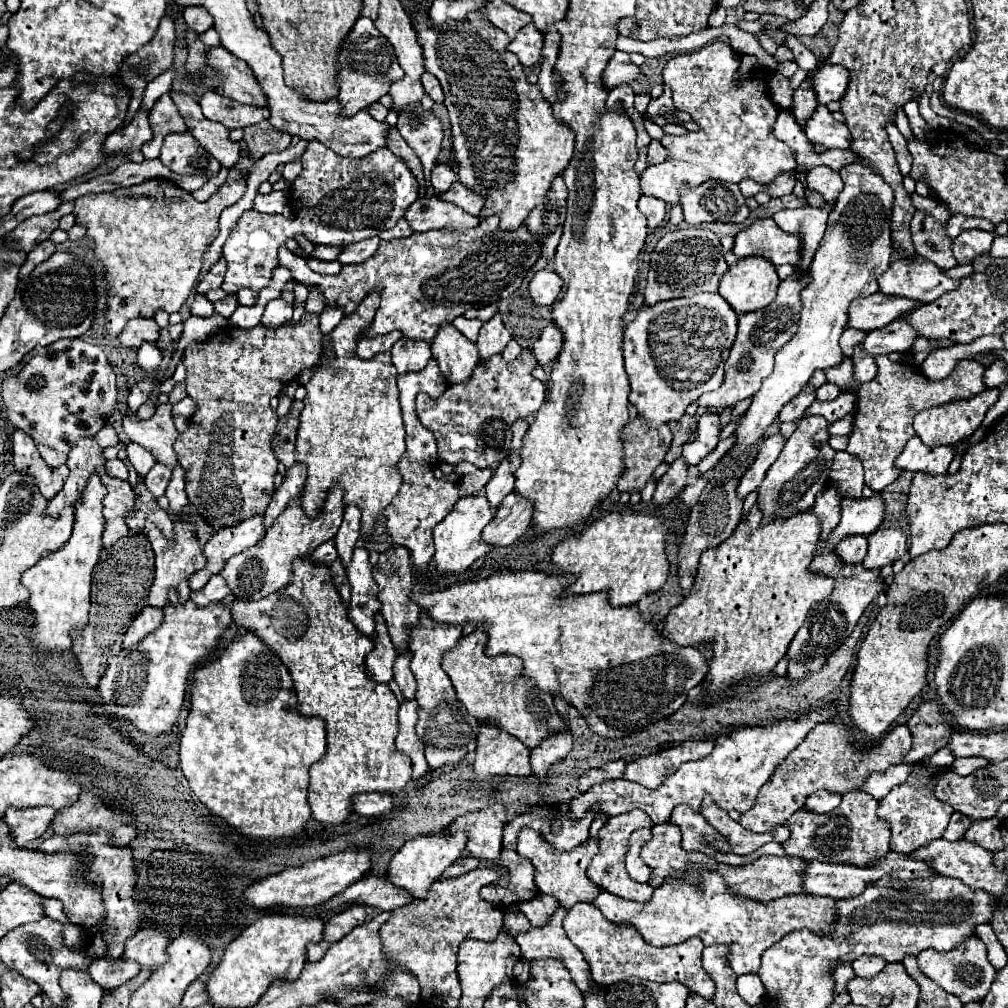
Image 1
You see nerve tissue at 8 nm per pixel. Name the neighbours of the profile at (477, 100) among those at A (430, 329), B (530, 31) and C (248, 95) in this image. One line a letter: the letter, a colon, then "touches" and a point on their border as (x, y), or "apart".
A: touches (499, 222)
B: touches (514, 54)
C: apart

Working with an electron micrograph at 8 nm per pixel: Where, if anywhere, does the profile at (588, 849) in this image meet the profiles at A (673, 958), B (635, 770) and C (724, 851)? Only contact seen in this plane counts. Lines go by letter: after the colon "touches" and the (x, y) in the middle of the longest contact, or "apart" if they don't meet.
A: touches (578, 902)
B: apart
C: apart

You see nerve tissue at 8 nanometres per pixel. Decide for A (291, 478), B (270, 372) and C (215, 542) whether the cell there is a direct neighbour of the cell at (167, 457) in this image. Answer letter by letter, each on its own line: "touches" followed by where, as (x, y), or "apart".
A: apart
B: touches (174, 449)
C: apart

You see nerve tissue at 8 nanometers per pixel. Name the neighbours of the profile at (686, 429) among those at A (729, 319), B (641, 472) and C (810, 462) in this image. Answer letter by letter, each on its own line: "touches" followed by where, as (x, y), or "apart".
A: touches (676, 420)
B: touches (670, 441)
C: apart

